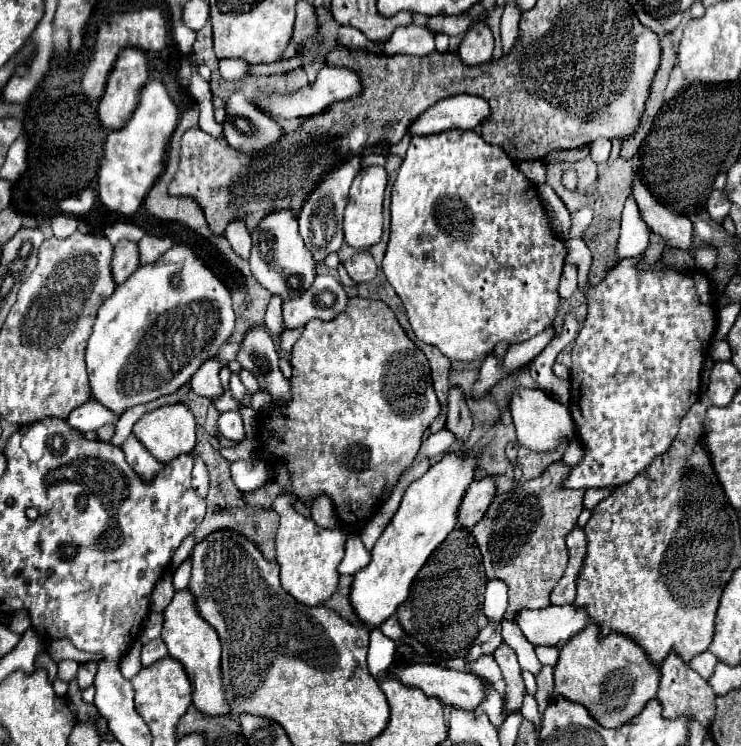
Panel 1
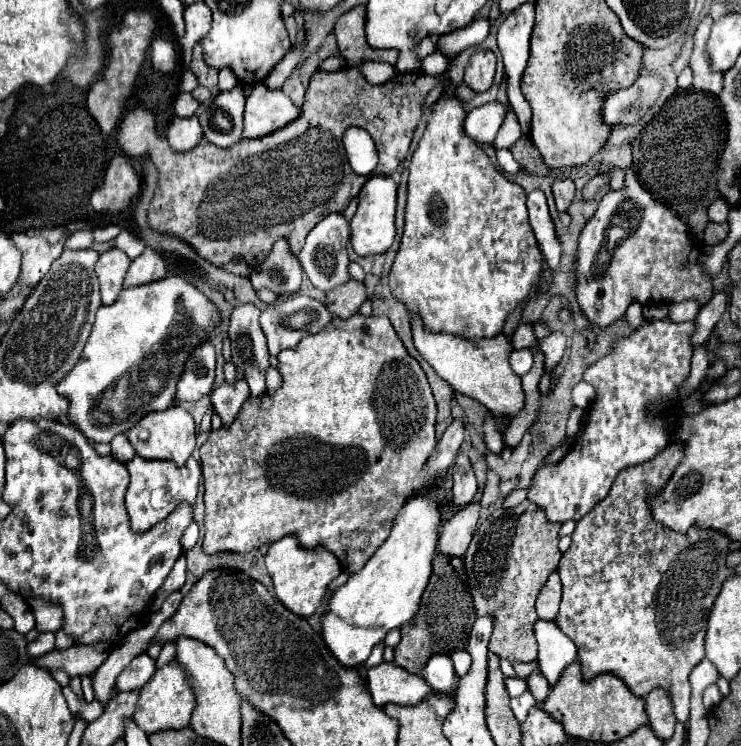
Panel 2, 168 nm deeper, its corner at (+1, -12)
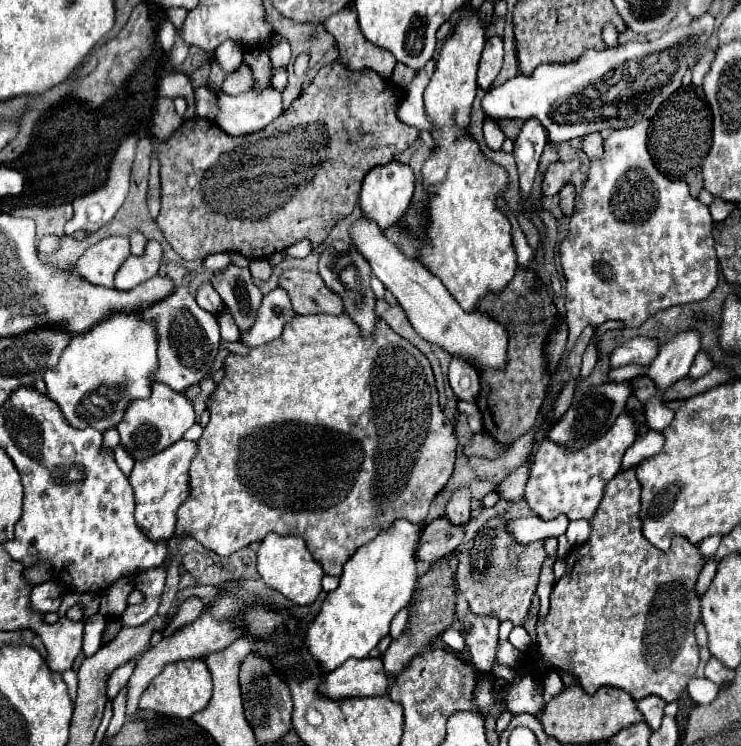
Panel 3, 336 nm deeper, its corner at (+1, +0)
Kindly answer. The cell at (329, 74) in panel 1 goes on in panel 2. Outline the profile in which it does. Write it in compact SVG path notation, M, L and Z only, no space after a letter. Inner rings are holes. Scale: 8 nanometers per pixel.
M262 84L252 88L244 108L244 130L242 138L262 138L284 124L290 124L300 108L294 106L282 90L268 90Z

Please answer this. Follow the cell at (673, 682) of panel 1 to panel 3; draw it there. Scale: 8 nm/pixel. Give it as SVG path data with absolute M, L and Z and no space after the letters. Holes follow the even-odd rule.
M648 696L644 700L638 700L636 702L638 710L642 712L644 716L644 722L652 728L652 730L658 730L660 728L660 722L664 718L664 700L658 700L658 696Z

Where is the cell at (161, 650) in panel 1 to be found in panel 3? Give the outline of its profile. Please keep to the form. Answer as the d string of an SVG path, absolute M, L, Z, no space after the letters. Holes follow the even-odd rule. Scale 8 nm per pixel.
M128 660L126 664L122 664L120 668L116 668L112 674L110 674L110 680L108 680L108 698L116 698L116 694L120 692L120 688L126 686L126 680L130 678L130 674L134 672L134 666L136 666L136 660Z

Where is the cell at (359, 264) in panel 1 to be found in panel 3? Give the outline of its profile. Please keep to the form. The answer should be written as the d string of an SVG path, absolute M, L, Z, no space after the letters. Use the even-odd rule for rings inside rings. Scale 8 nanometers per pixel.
M286 270L280 278L280 288L284 288L300 314L342 314L344 302L336 292L332 292L318 274L306 270Z

